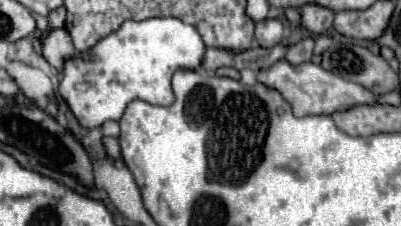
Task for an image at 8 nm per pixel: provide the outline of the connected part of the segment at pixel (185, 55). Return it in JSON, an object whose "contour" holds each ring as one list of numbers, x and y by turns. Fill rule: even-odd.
{"contour":[[128,20,120,30,100,40,92,50,66,62,60,94,82,126,98,128,108,120,120,120,132,100,144,100,158,106,172,104,172,74,180,68,198,70,202,66,204,52,206,44,202,36,196,28,184,24,182,20]]}

